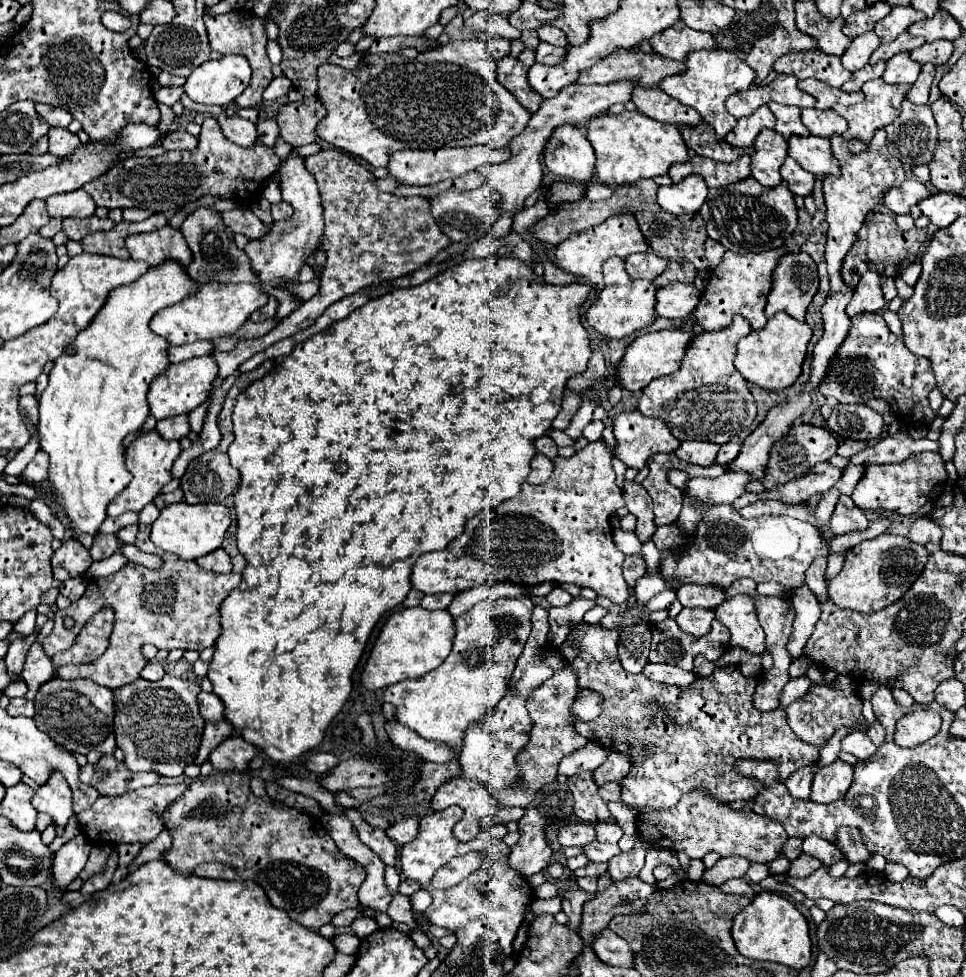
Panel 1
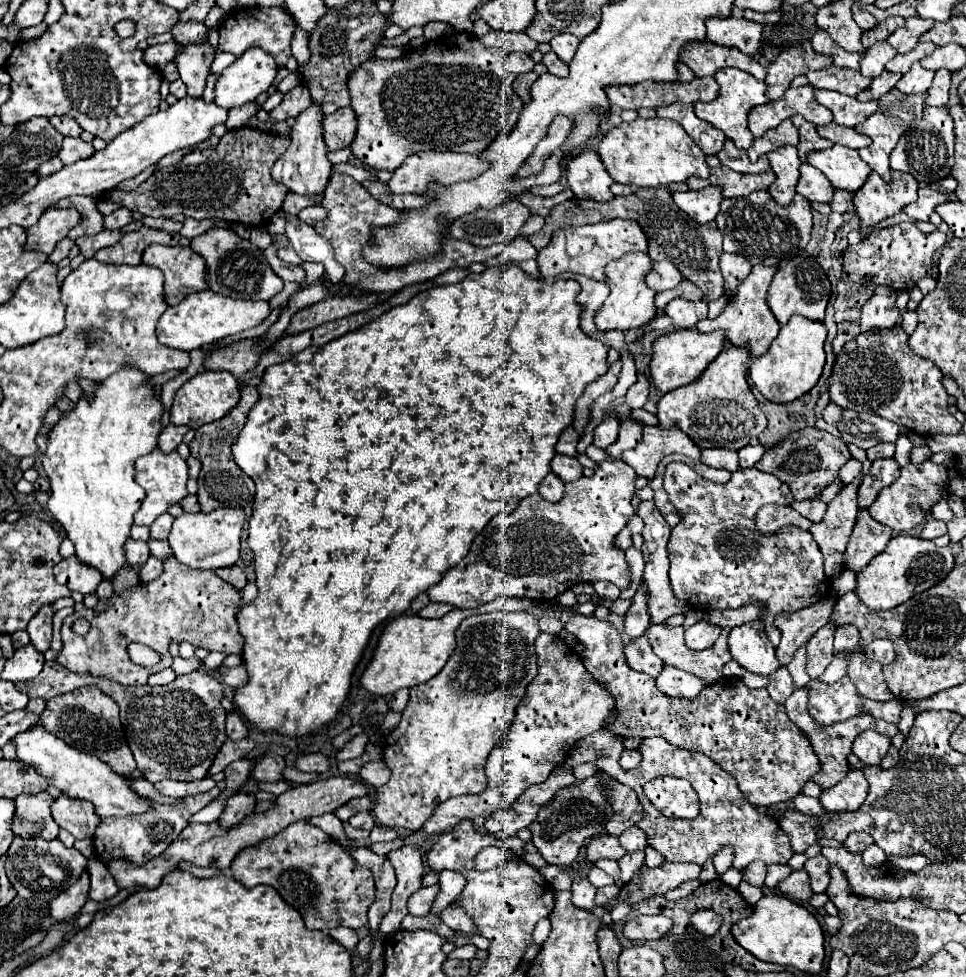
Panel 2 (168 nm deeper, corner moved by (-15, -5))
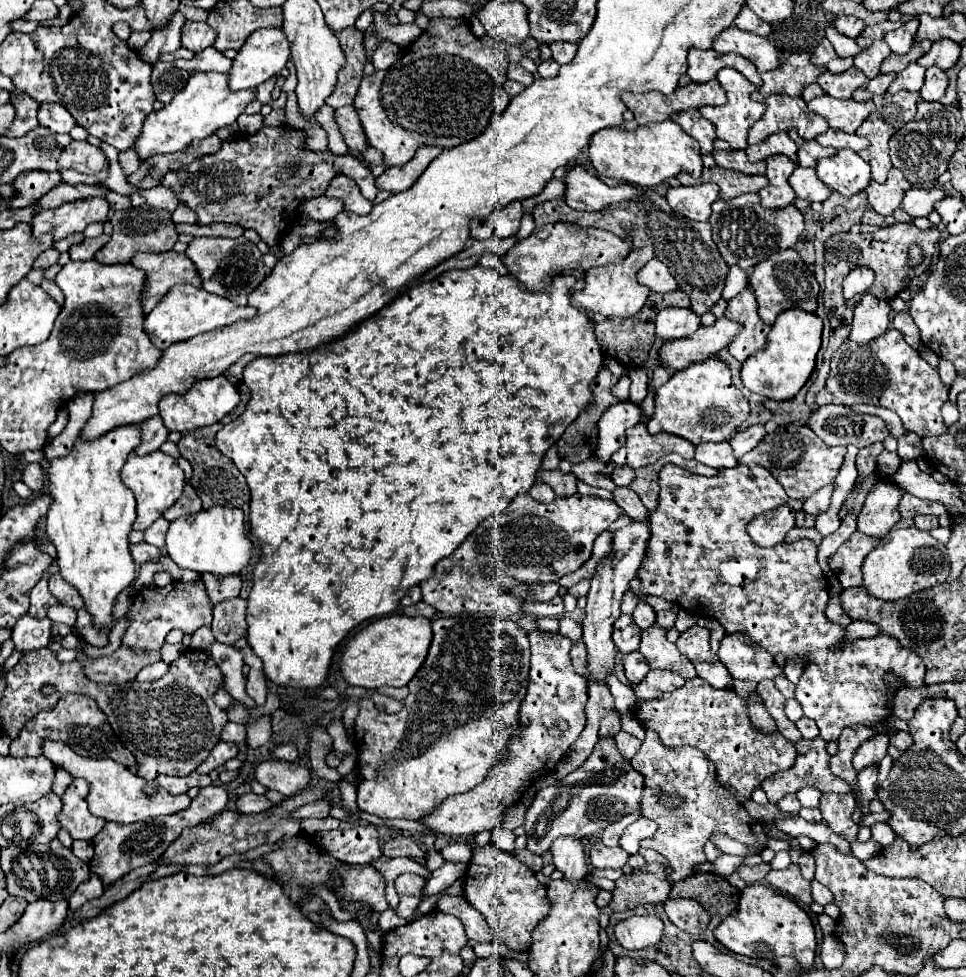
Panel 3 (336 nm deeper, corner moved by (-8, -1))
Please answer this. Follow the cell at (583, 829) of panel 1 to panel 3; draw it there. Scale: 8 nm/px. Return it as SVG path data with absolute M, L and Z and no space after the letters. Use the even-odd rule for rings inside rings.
M594 844L590 850L590 864L594 868L624 868L630 854L624 852L620 846L608 848L604 844Z

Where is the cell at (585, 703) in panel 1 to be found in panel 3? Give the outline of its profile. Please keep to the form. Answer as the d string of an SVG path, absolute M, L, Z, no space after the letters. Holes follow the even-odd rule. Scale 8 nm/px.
M530 632L530 682L528 694L520 706L520 728L514 732L508 744L506 764L498 764L488 778L466 794L452 796L442 802L422 824L428 824L434 832L446 836L474 836L484 830L494 830L500 822L500 814L520 800L524 790L540 776L550 774L556 762L570 750L572 742L586 726L584 706L588 700L586 678L576 674L570 648L572 640L558 632Z

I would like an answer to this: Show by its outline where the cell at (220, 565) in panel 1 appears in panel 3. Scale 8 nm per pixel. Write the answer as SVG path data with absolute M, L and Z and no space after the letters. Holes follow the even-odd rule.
M204 574L202 580L204 580L204 586L208 590L208 598L210 598L212 604L236 598L240 594L240 588L242 588L240 576L212 576L212 574Z

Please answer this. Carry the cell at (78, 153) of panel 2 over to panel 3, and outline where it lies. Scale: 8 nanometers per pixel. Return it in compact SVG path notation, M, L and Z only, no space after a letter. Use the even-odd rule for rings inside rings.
M72 142L60 156L58 160L60 168L74 168L82 174L94 176L100 174L102 170L108 170L108 158L106 154L88 142Z

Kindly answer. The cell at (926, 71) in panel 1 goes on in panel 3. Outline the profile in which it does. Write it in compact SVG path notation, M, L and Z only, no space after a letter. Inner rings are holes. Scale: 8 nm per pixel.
M932 66L932 68L926 70L926 82L924 82L922 90L920 90L920 96L924 100L928 100L928 102L940 100L944 96L946 88L948 88L948 76L946 76L946 72L940 70L940 68L936 68L936 66Z

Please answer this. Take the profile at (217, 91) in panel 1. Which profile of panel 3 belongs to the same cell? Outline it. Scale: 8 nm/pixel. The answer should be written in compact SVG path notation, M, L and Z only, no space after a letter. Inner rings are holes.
M264 28L248 36L248 42L238 50L230 70L230 88L256 88L276 76L290 58L290 40L282 28Z

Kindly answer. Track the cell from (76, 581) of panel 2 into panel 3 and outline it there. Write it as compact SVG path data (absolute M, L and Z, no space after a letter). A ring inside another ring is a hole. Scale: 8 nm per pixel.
M54 574L54 576L50 578L50 594L52 594L62 606L70 606L70 608L74 608L74 610L80 610L80 608L84 606L84 602L82 602L80 594L76 592L76 588L70 586L68 582L64 582L60 574Z

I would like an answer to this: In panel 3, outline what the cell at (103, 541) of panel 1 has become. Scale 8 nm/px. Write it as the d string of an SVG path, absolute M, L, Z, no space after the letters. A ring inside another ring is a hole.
M142 542L142 544L132 544L130 550L132 550L132 556L134 556L134 560L136 560L138 564L144 564L144 562L158 562L158 560L162 560L162 556L164 556L162 550L154 548L154 546L146 544L146 542Z

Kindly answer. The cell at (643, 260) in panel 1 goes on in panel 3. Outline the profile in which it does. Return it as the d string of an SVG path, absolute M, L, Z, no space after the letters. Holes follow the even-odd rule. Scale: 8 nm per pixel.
M652 258L640 272L638 272L638 282L648 286L652 292L658 294L666 294L666 292L674 292L678 290L674 276L670 274L668 266L658 262L656 258Z

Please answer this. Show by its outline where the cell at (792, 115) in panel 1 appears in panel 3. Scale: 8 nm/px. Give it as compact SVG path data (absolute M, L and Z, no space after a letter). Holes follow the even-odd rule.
M790 130L788 136L790 136L790 138L796 142L796 146L798 146L798 166L816 168L816 162L818 162L820 158L836 156L836 150L824 148L824 146L820 146L816 140L804 142L804 138L800 138L800 136L796 134L796 130Z

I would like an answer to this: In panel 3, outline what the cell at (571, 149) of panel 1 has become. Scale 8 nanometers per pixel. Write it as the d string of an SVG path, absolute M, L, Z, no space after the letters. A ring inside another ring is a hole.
M574 166L570 168L570 172L566 174L566 204L574 210L582 210L582 212L600 212L608 206L618 206L622 202L628 202L628 200L636 200L640 198L640 190L636 186L630 186L630 184L622 184L622 186L606 186L604 182L598 180L598 176L594 172L588 172L584 166Z

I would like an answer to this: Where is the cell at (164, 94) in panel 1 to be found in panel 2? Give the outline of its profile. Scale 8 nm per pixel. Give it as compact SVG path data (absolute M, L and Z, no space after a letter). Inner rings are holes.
M205 40L201 44L181 46L181 52L173 58L173 64L181 74L181 80L187 84L189 96L201 98L215 56L217 56L217 48L213 48L209 40Z

